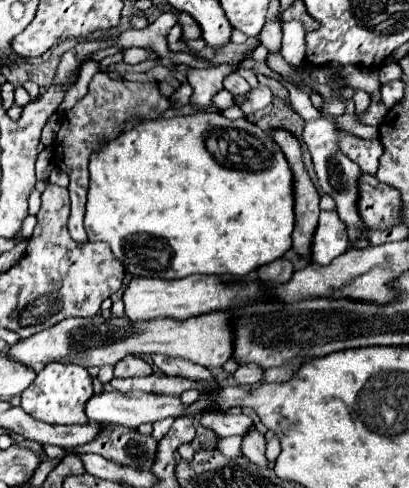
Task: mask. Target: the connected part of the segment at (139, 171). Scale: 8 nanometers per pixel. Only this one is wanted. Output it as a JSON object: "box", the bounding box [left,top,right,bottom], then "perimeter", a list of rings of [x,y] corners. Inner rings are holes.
{"box":[85,112,295,280],"perimeter":[[[195,112],[189,116],[161,118],[161,120],[137,124],[135,128],[123,132],[113,142],[103,144],[103,148],[91,156],[89,172],[91,172],[91,182],[89,182],[89,198],[87,198],[87,214],[85,214],[87,236],[91,242],[107,242],[113,254],[125,266],[125,272],[129,276],[149,276],[149,278],[169,278],[169,280],[185,278],[191,274],[247,276],[259,266],[281,258],[291,248],[291,232],[295,226],[293,172],[283,156],[283,150],[271,138],[271,134],[267,134],[257,124],[251,124],[245,118],[233,122],[223,118],[221,112]]]}

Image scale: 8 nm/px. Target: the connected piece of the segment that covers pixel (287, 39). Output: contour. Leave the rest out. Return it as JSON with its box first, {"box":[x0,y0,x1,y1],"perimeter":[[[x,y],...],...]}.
{"box":[281,20,305,66],"perimeter":[[[289,20],[281,24],[283,28],[283,42],[281,42],[281,56],[291,66],[301,66],[305,58],[305,28],[299,20]]]}

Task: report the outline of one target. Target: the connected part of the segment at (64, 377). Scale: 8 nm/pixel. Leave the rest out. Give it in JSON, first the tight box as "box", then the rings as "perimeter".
{"box":[21,364,93,426],"perimeter":[[[47,364],[43,368],[35,382],[21,394],[21,408],[29,416],[43,420],[47,424],[63,424],[63,426],[73,426],[73,424],[87,424],[85,416],[85,402],[93,396],[93,384],[91,376],[85,368],[75,366],[75,364]]]}

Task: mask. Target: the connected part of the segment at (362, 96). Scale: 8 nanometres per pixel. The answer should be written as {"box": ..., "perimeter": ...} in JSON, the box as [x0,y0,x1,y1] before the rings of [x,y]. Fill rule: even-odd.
{"box":[353,90,369,114],"perimeter":[[[355,90],[353,94],[353,102],[355,102],[355,112],[357,114],[363,114],[367,108],[369,108],[369,94],[363,92],[363,90]]]}

